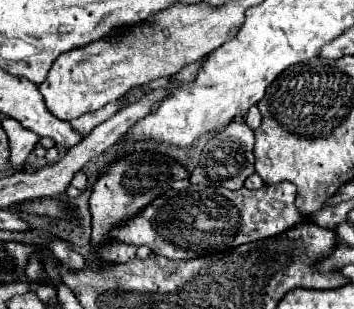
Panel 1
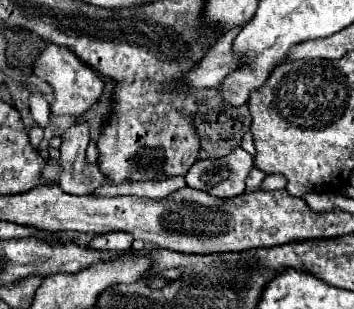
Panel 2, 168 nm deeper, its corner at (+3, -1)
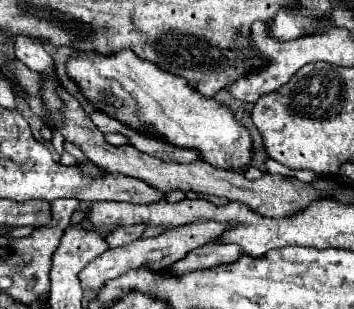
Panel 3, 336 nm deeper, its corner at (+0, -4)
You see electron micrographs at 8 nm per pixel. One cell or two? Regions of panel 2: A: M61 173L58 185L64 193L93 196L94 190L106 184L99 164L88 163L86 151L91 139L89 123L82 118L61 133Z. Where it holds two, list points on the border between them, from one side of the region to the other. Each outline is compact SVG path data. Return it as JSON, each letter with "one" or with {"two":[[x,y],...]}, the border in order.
{"A":"one"}

